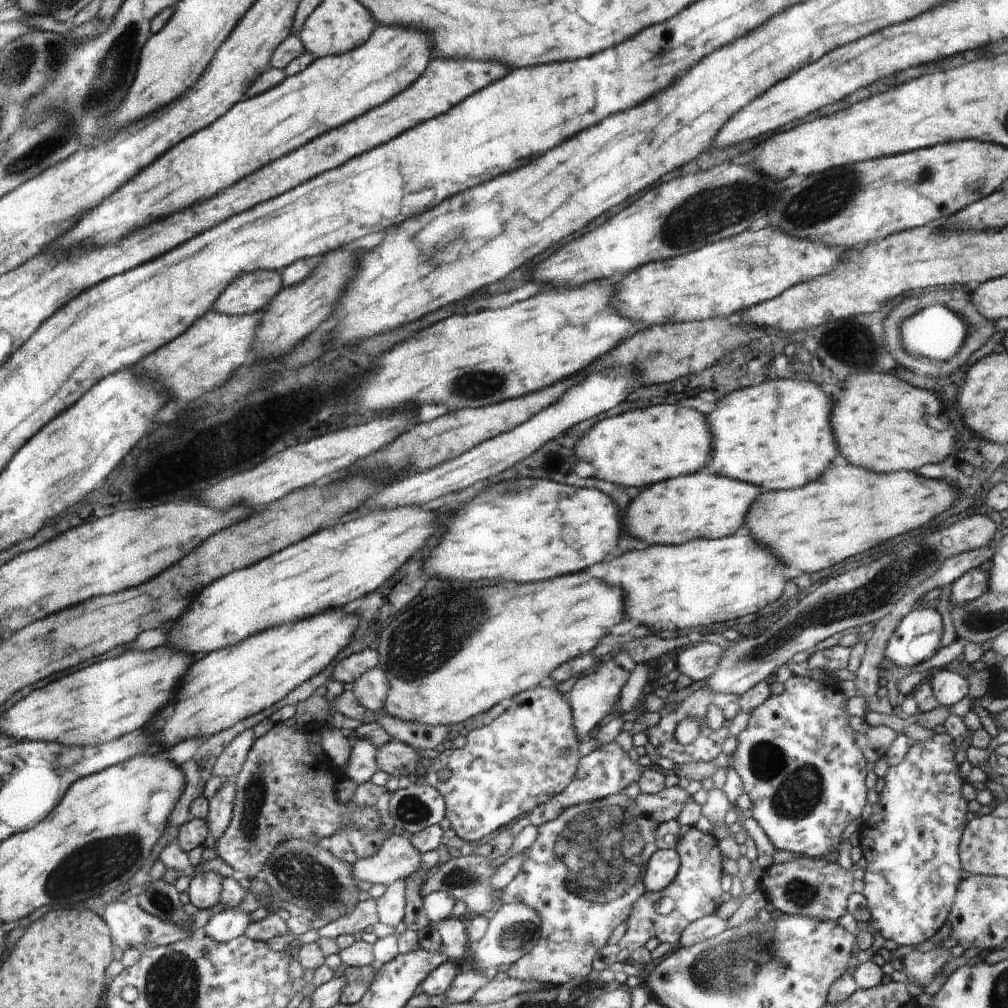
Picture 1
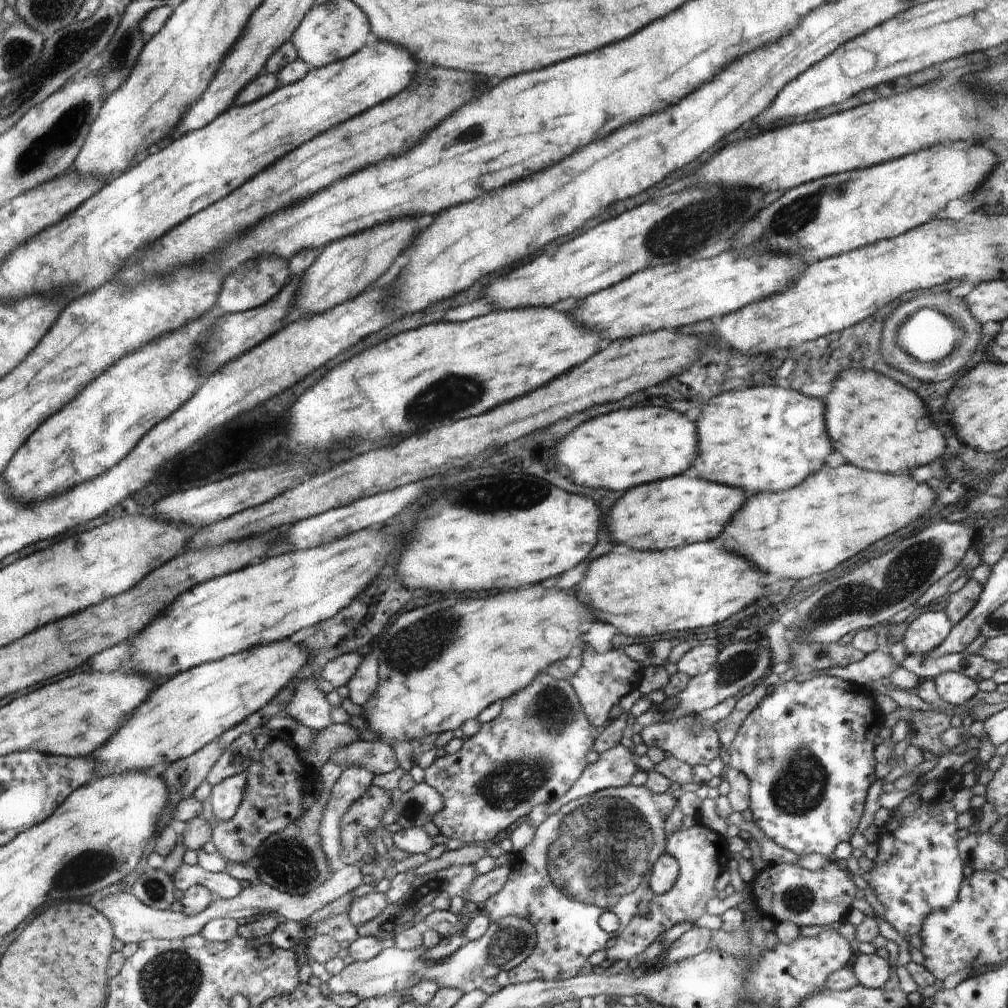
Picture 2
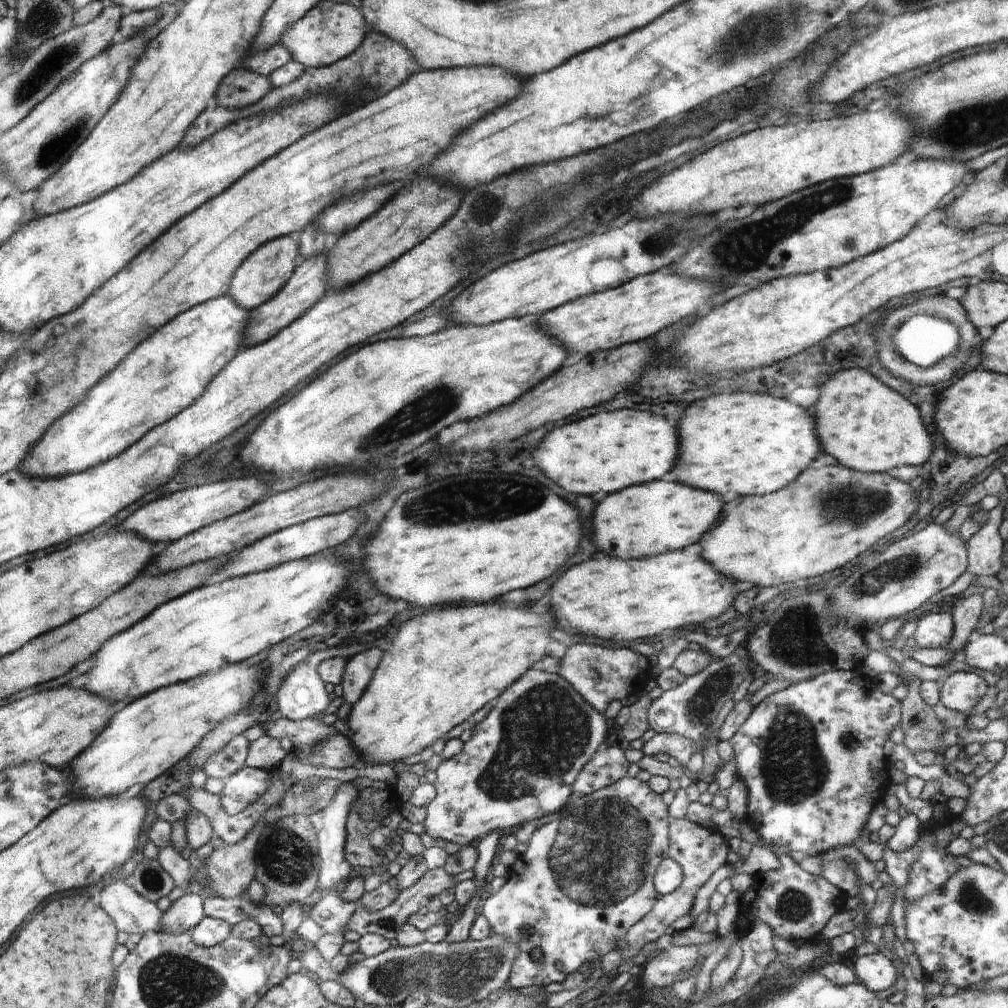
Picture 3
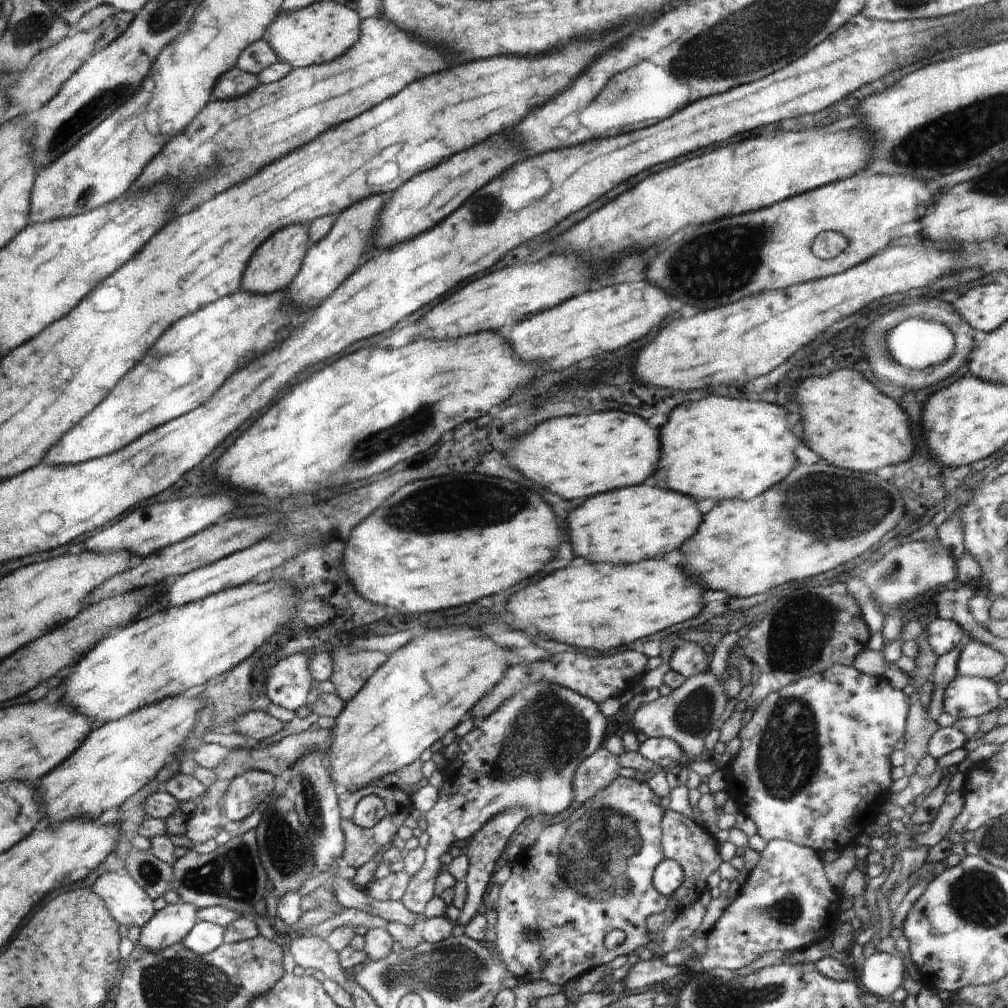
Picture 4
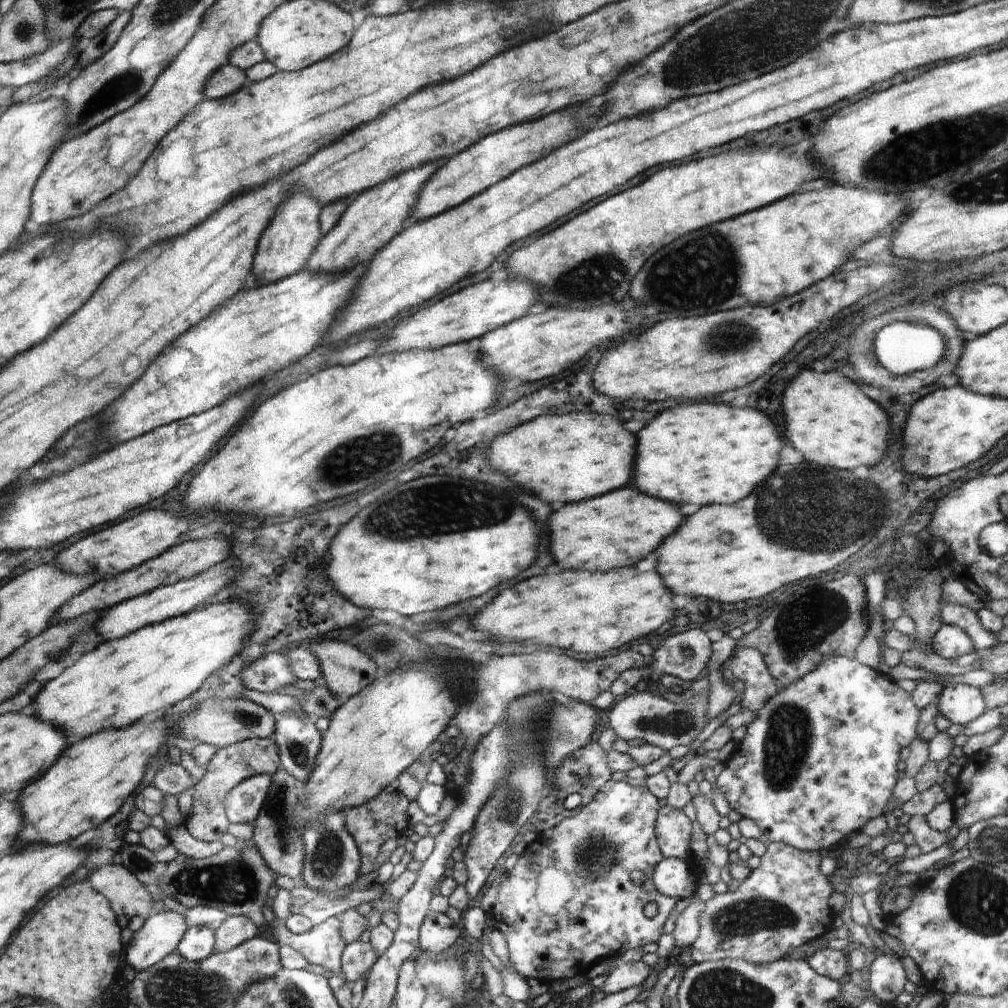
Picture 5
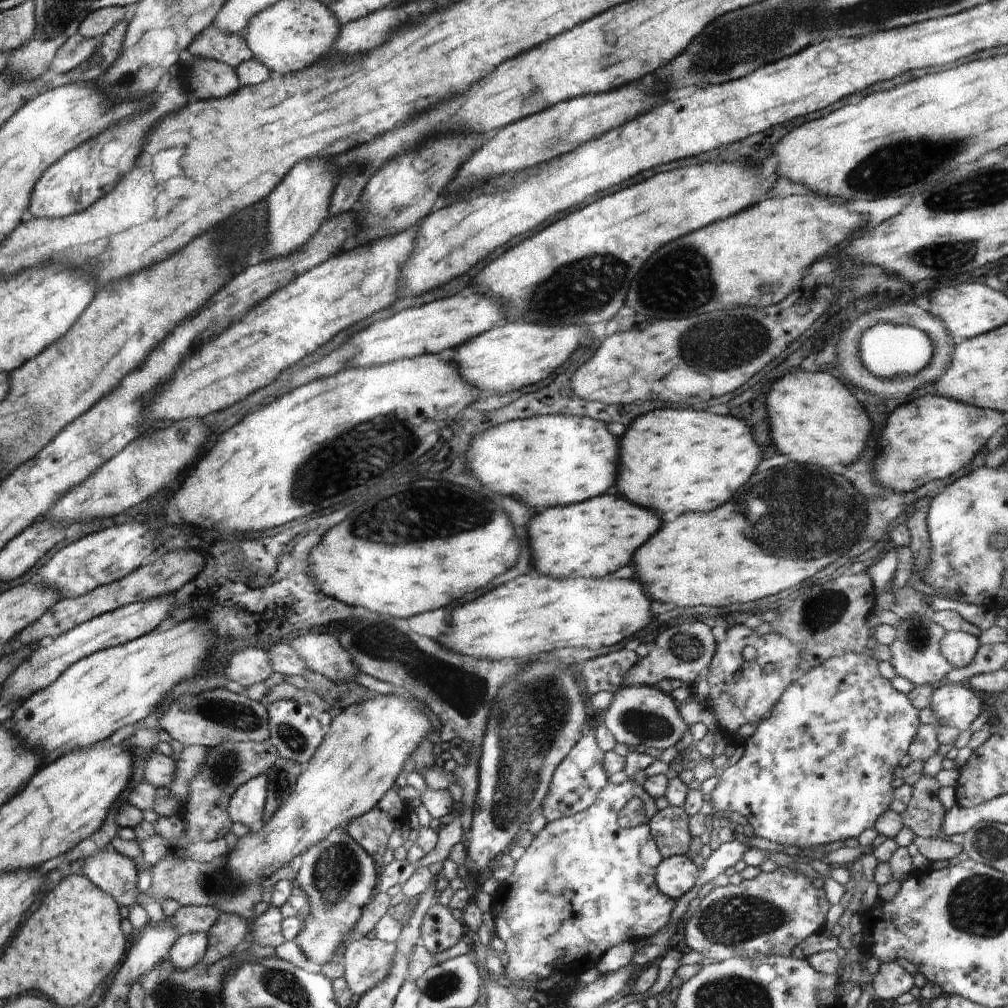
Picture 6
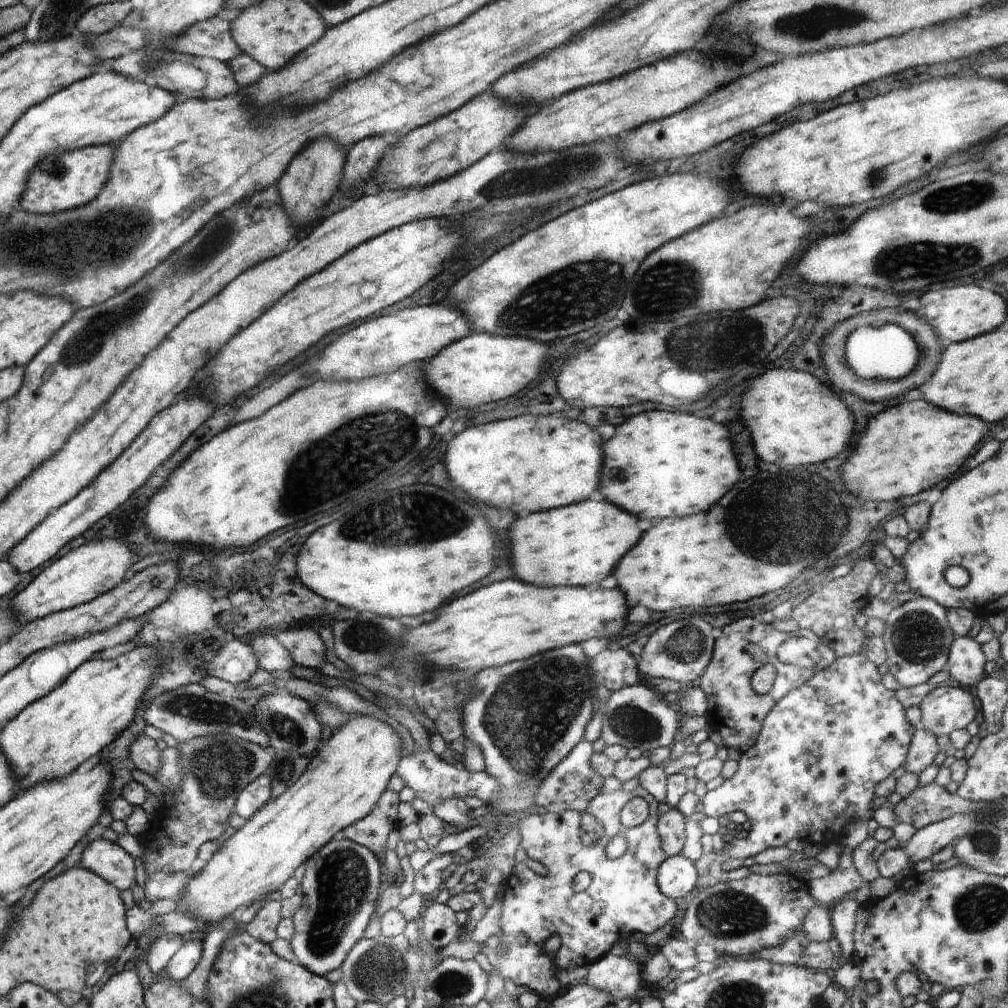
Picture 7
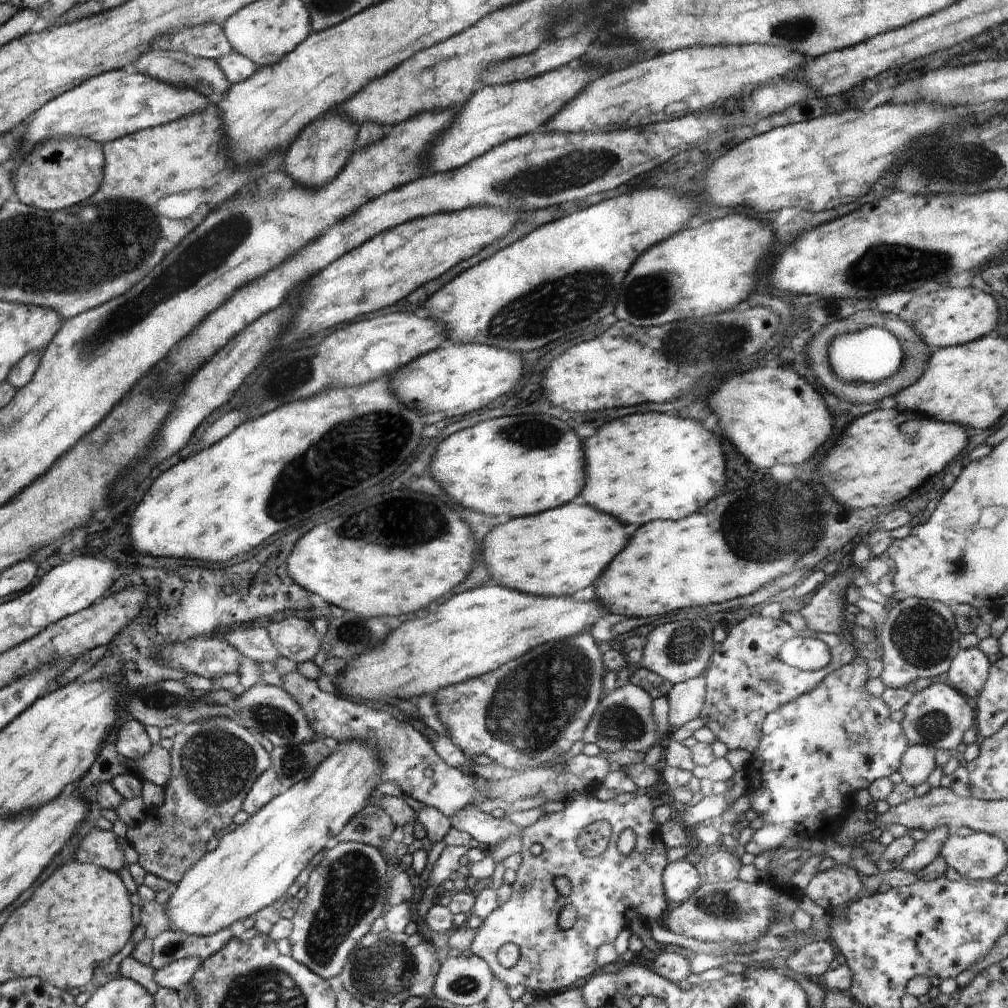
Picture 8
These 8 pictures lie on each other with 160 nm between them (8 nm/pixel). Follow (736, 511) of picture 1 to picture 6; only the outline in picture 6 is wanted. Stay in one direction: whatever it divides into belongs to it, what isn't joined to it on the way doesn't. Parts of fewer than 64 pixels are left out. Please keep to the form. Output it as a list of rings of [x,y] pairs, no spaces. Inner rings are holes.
[[[602,494],[582,504],[547,508],[535,513],[526,525],[532,564],[540,574],[602,578],[630,564],[634,552],[660,528],[660,518],[618,494]]]

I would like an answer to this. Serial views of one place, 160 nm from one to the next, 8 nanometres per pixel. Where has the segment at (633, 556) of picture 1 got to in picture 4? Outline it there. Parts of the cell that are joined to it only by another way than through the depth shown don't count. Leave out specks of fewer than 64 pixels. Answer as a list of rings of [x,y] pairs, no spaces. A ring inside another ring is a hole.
[[[576,560],[572,566],[552,572],[511,596],[508,612],[512,612],[516,618],[512,628],[531,637],[544,634],[551,640],[584,650],[594,649],[597,654],[602,654],[623,644],[632,644],[640,638],[652,636],[654,632],[660,632],[684,620],[690,620],[698,616],[698,612],[702,610],[700,606],[702,588],[694,580],[684,578],[684,572],[678,566],[672,566],[664,560],[642,560],[638,564],[628,564],[628,566],[592,562],[588,563],[588,568],[584,562],[580,564],[582,566],[578,566]]]

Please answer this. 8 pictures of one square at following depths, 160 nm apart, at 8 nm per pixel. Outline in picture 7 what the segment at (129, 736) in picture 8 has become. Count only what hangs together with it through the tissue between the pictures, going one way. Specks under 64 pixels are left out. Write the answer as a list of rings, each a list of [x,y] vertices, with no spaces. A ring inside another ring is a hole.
[[[138,735],[129,746],[129,757],[135,767],[146,774],[156,777],[162,768],[161,750],[156,741],[147,735]]]

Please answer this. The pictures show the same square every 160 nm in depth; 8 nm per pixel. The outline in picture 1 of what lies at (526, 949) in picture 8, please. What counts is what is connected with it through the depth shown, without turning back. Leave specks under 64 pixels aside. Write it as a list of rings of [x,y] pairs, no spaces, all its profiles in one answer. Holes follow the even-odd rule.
[[[679,785],[672,786],[672,788],[665,787],[659,794],[644,794],[644,792],[640,792],[636,798],[628,798],[623,791],[620,792],[620,794],[602,798],[602,800],[594,800],[594,802],[570,806],[570,808],[563,810],[555,820],[545,822],[542,826],[538,826],[538,836],[534,844],[525,851],[526,854],[524,854],[522,870],[516,874],[516,877],[508,886],[502,891],[495,893],[496,897],[502,900],[503,905],[512,903],[513,901],[528,904],[530,908],[534,908],[534,910],[538,912],[541,919],[538,943],[535,944],[534,949],[530,950],[528,955],[522,956],[514,965],[511,965],[510,968],[508,968],[506,975],[509,978],[516,978],[516,980],[532,980],[532,982],[542,982],[542,984],[556,988],[570,982],[570,980],[574,980],[574,978],[587,979],[588,973],[593,970],[592,964],[598,952],[608,944],[608,940],[617,926],[620,926],[622,922],[626,922],[629,918],[634,902],[636,902],[644,892],[647,892],[643,882],[643,875],[647,866],[646,859],[657,850],[654,840],[656,839],[655,833],[658,826],[667,821],[677,820],[682,813],[684,806],[686,806],[686,802],[690,799],[690,794]]]

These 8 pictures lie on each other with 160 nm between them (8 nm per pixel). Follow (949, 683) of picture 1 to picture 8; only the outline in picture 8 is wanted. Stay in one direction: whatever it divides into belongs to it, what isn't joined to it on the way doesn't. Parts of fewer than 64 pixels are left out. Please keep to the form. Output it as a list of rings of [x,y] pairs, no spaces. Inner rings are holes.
[[[942,682],[930,683],[914,693],[903,709],[904,718],[901,725],[910,745],[924,745],[934,750],[944,749],[949,752],[962,748],[962,736],[966,730],[973,728],[976,715],[976,711],[966,703],[961,692]]]

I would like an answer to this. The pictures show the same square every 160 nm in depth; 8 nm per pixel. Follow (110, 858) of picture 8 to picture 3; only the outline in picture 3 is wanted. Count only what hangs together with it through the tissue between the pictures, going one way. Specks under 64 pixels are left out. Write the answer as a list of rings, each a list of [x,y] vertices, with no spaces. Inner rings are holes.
[[[108,882],[104,886],[106,888],[98,892],[96,902],[117,923],[118,930],[141,935],[161,930],[164,919],[154,902],[138,894],[126,882]]]

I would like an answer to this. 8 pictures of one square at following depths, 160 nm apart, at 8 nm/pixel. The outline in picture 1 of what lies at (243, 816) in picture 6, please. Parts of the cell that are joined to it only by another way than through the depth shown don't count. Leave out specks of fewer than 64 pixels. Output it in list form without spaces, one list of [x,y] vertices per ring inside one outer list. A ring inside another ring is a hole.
[[[228,781],[209,800],[210,811],[205,822],[208,822],[210,834],[216,841],[222,838],[222,834],[226,832],[226,828],[228,828],[232,820],[235,789],[234,781]]]

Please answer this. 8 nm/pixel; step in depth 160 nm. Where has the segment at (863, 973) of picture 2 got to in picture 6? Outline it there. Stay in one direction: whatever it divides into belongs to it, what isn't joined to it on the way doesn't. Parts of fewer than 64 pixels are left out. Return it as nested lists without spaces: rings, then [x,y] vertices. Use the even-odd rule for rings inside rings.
[[[897,962],[880,964],[874,974],[872,992],[879,1000],[894,1002],[914,986],[913,976]]]

